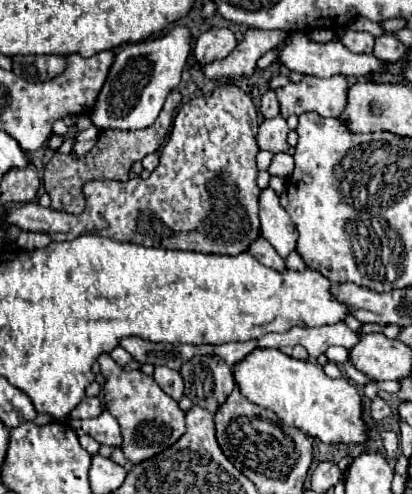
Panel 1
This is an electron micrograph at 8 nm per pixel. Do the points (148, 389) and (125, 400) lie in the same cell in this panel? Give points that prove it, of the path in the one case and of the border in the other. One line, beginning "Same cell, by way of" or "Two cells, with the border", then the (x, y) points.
Same cell, by way of (143, 394)

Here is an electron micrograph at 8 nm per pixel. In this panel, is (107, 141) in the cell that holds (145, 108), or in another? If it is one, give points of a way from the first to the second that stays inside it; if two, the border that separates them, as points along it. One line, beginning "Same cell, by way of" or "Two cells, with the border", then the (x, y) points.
Two cells, with the border (99, 131), (109, 129), (139, 130), (152, 126), (158, 119), (168, 94), (176, 89)

